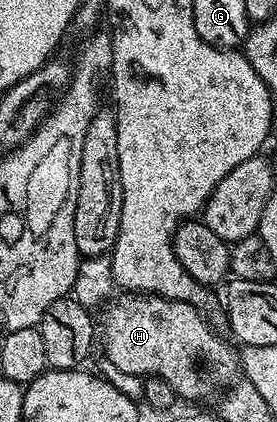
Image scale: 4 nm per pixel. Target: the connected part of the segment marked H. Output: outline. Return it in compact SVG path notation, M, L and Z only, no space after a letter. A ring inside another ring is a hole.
M125 293L114 296L104 306L104 311L105 314L99 317L99 341L100 344L101 341L105 344L103 357L121 371L142 379L156 375L174 389L182 402L205 401L213 396L216 398L238 380L237 368L241 361L232 349L234 346L228 340L225 342L209 326L209 321L205 318L208 316L190 301L172 301L166 297L154 297L151 293Z

